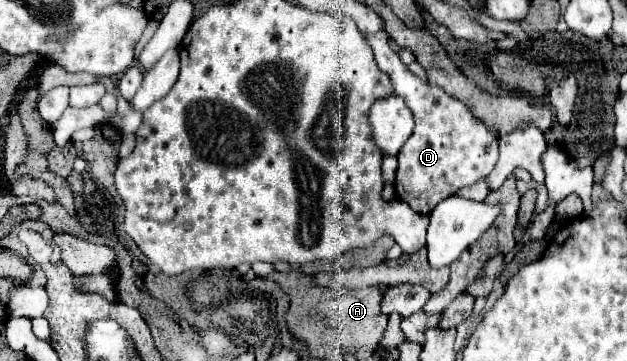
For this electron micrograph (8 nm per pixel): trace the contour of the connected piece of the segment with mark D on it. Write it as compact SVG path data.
M388 34L366 36L366 40L374 50L380 70L390 76L394 94L404 98L416 122L414 134L398 152L398 170L394 182L396 194L412 210L430 214L438 202L456 194L458 188L476 184L490 174L494 162L498 160L498 138L460 100L448 96L440 86L432 86L412 74L402 64L398 54L388 46Z

